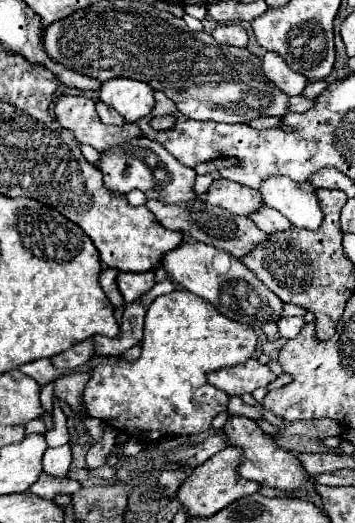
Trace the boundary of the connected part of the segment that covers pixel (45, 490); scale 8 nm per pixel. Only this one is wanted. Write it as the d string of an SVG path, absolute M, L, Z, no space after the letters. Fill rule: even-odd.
M42 473L38 477L38 481L30 487L30 493L38 495L38 497L44 497L44 499L54 499L54 495L58 493L76 493L82 485L78 481L72 481L72 479L54 479L52 475L46 475Z

